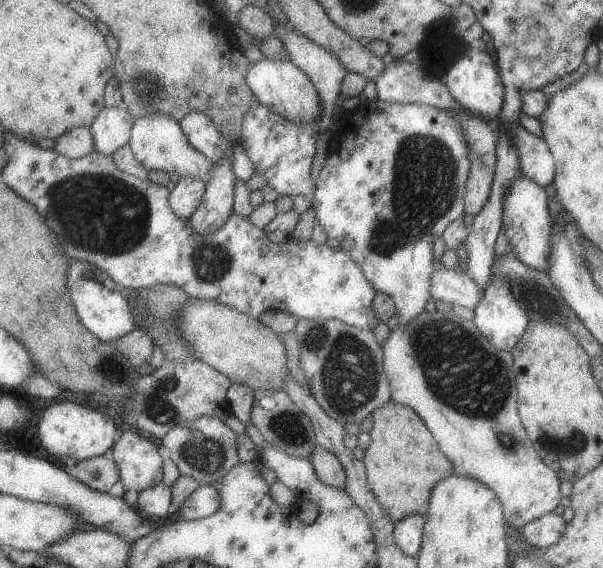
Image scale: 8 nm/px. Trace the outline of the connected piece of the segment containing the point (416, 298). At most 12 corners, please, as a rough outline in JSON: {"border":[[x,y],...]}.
{"border":[[343,111],[311,207],[399,325],[465,215],[455,115]]}

